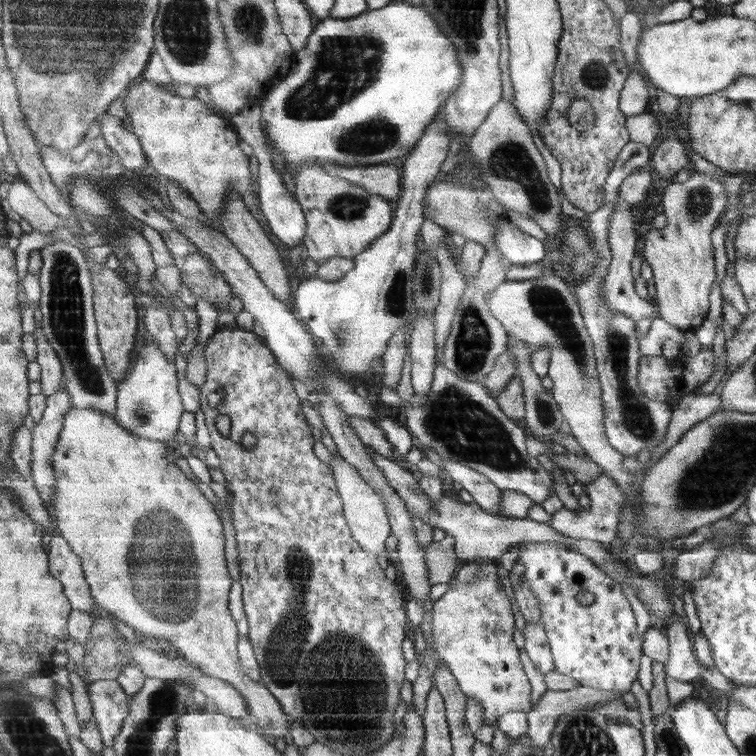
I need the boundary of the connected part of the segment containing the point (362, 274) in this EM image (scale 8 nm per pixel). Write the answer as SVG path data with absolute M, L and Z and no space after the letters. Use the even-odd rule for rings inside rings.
M442 108L442 112L438 114L438 118L436 118L433 124L428 126L428 130L425 131L424 137L420 140L420 142L417 143L416 148L414 148L414 150L408 155L403 167L401 168L402 183L405 187L401 191L399 200L397 200L392 228L389 229L384 235L381 235L379 239L374 240L367 250L364 250L360 255L357 255L354 258L355 266L353 267L353 270L348 272L341 280L326 281L319 278L309 278L307 281L301 282L298 286L298 289L294 293L294 304L292 309L293 314L295 314L295 316L297 316L298 319L308 328L310 334L313 334L313 336L317 338L316 344L319 344L319 340L321 340L321 352L323 352L327 358L330 358L332 365L338 368L339 371L341 371L341 373L343 373L343 375L345 375L348 379L350 377L355 378L355 380L363 380L363 374L370 372L370 366L375 364L375 360L379 360L379 358L384 356L389 341L391 338L393 338L393 336L395 336L395 333L400 328L410 327L412 321L418 316L418 306L416 305L416 300L414 298L414 274L416 274L416 262L419 251L417 250L417 246L415 244L417 244L417 236L419 236L422 224L424 224L426 219L424 213L424 202L426 202L426 196L428 196L429 187L433 185L433 182L435 183L435 179L438 178L439 174L441 174L441 164L447 160L447 156L449 156L449 144L452 144L451 138L449 138L449 134L447 134L447 131L449 131L449 126L447 125L445 130L442 132L439 130L439 121L444 121L443 116L444 111Z

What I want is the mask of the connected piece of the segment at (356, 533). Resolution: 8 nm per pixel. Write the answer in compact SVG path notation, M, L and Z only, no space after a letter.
M335 456L332 463L329 464L332 473L336 477L337 488L341 498L345 500L344 514L349 520L349 527L353 530L353 536L356 540L361 540L359 544L366 551L375 556L388 554L386 550L387 539L391 536L392 525L389 522L389 516L386 507L386 500L360 475L360 472L343 456Z

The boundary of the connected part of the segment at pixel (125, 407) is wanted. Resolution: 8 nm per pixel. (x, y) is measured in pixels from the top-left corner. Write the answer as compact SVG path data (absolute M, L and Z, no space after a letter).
M151 339L139 350L138 359L131 366L129 375L117 383L117 411L113 417L119 425L123 425L136 436L173 445L186 411L179 392L177 368L166 357L162 348Z

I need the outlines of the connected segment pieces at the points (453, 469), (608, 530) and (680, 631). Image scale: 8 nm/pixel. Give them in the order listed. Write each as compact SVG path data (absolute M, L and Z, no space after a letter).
M441 459L447 482L456 481L474 498L473 502L487 513L497 515L502 504L502 489L488 476L477 472L474 468L461 465L449 459Z
M603 474L587 483L584 488L585 500L578 511L565 509L557 510L557 514L550 516L549 527L567 538L581 540L595 540L608 550L609 542L613 540L618 522L620 522L619 508L622 508L624 498L619 487L608 476Z
M679 618L673 622L669 622L663 630L666 641L668 642L667 652L669 652L667 661L663 663L664 673L686 684L689 684L693 678L702 678L710 689L710 692L713 692L713 696L726 698L730 690L734 687L734 683L727 680L722 674L719 674L717 668L714 667L710 646L705 640L705 637L699 631L690 634L688 628L683 625L682 621Z

